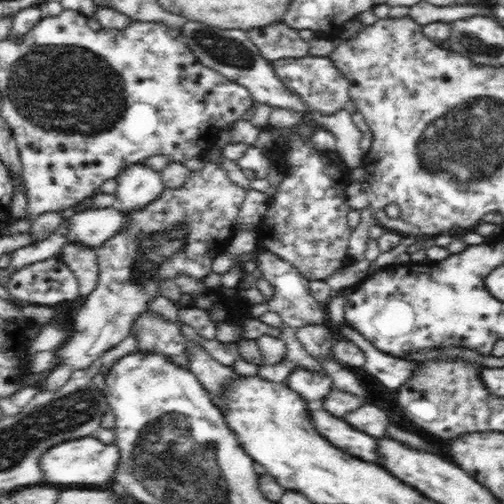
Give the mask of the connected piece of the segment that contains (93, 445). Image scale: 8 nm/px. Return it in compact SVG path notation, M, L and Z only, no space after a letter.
M90 435L80 440L72 440L66 444L60 444L52 448L42 458L42 467L44 471L43 484L96 484L102 486L106 482L113 480L116 468L120 462L120 452L116 443L106 443Z

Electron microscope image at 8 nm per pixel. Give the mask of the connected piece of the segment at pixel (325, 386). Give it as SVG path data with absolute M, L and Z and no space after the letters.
M299 367L291 370L286 383L311 405L323 402L333 386L332 377L329 375L320 375Z

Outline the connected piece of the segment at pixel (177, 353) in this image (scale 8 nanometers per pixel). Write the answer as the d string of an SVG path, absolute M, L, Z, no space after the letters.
M148 310L135 320L130 334L138 339L138 350L154 350L189 368L189 358L185 352L187 340L180 327L171 320Z

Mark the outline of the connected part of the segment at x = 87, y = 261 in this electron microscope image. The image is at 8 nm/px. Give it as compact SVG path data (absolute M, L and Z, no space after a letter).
M68 241L63 246L60 257L76 275L80 296L90 295L96 289L99 280L99 264L93 249Z

